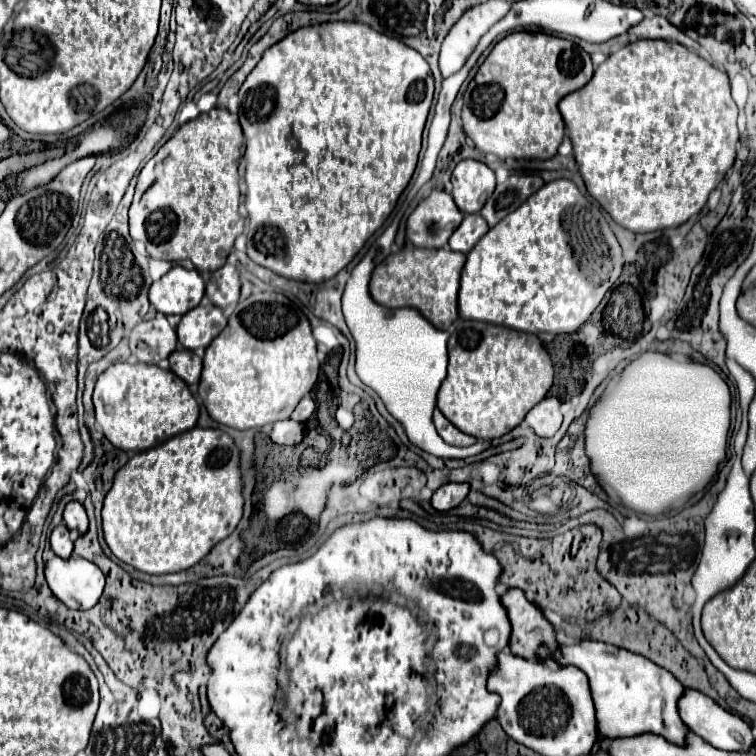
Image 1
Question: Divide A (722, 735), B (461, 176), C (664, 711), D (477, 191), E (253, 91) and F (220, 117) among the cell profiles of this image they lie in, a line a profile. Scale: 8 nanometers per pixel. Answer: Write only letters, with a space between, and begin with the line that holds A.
A
B D
C
E
F

